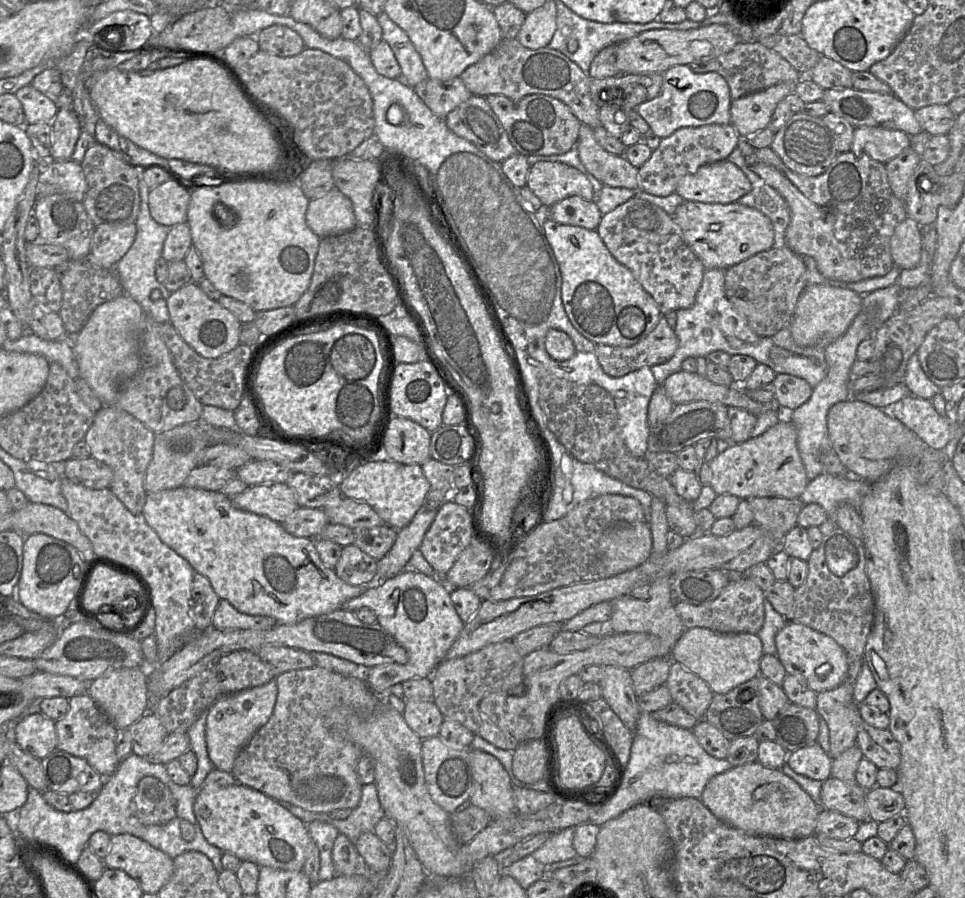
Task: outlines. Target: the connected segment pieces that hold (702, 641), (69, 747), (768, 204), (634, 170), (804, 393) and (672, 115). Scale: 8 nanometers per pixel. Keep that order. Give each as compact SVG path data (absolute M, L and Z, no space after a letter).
M708 628L686 629L674 645L670 658L703 679L714 694L725 694L760 675L763 646L757 634L720 633Z
M88 693L70 698L67 714L55 726L58 750L85 759L105 779L117 770L120 764L115 750L118 729Z
M749 168L741 169L751 183L751 191L736 203L754 208L767 216L774 228L775 248L784 248L785 234L790 223L790 208L785 199Z
M581 123L576 148L579 158L586 169L604 185L639 190L638 168L633 166L624 155L606 151L596 140L593 128Z
M779 373L772 381L774 402L780 411L793 411L811 396L812 387L800 377Z
M676 65L664 72L659 94L639 104L637 112L649 124L653 134L665 138L683 127L730 124L732 101L729 86L719 73L696 73L689 65Z

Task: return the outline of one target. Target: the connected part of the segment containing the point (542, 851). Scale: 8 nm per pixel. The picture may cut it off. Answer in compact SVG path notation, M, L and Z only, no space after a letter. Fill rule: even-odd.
M567 827L552 833L531 855L543 865L576 857L578 854L573 847L574 829L575 827Z

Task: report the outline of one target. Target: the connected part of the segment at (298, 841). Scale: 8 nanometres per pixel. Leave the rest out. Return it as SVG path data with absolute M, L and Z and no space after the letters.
M239 783L225 788L208 788L203 785L197 792L193 812L207 842L223 852L230 852L241 861L253 862L260 867L267 866L289 871L303 869L307 847L312 840L306 824L265 794Z

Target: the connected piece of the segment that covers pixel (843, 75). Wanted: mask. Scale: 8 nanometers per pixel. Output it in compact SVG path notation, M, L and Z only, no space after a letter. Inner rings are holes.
M821 56L807 76L824 90L852 88L852 71L826 56Z

